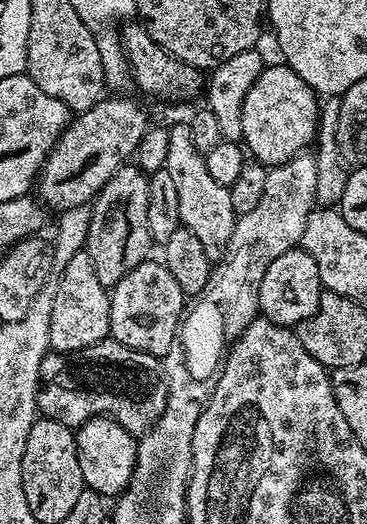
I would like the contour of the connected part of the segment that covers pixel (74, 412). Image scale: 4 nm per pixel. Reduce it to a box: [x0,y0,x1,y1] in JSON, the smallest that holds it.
[38,339,165,435]

